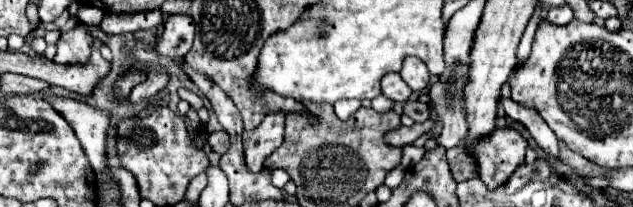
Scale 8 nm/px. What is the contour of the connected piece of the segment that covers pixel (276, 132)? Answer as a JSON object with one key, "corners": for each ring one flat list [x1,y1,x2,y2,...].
{"corners":[[268,114,258,128,244,132,244,156,250,172,260,172,264,160,282,144,284,140,284,114]]}

